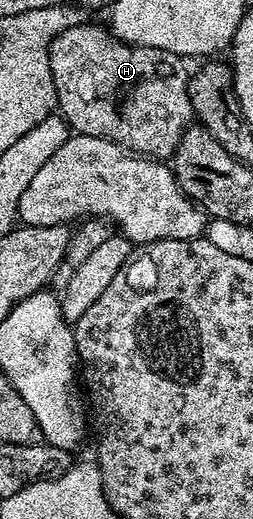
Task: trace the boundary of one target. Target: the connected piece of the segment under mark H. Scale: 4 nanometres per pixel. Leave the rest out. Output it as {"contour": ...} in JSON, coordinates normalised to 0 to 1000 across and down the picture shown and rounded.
{"contour":[[[320,46],[261,54],[217,77],[198,85],[190,106],[198,108],[198,146],[213,154],[213,177],[221,179],[221,200],[233,218],[257,235],[296,256],[336,258],[340,262],[387,262],[415,266],[439,274],[462,274],[470,281],[494,289],[557,299],[573,304],[613,304],[621,308],[664,308],[692,299],[727,252],[763,241],[767,222],[759,218],[759,202],[751,200],[751,177],[743,175],[743,152],[751,135],[739,135],[731,114],[688,100],[656,100],[640,92],[593,92],[589,89],[522,89],[510,81],[478,81],[470,73],[443,71],[423,56],[411,58],[395,50],[348,50],[352,46]]]}

